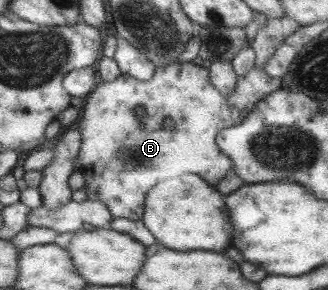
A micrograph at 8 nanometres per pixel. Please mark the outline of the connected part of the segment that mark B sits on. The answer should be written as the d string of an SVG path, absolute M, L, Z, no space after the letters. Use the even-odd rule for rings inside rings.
M180 61L158 67L155 78L150 81L136 79L130 74L121 75L116 81L101 81L85 100L84 116L79 123L79 129L84 134L80 170L87 177L84 190L89 199L104 201L116 217L143 220L147 213L149 191L162 180L198 174L217 186L231 171L237 171L235 160L220 147L219 135L228 128L243 124L262 99L282 89L283 80L270 75L264 68L256 67L240 78L234 93L224 94L213 82L210 64ZM138 107L145 108L145 116L138 115ZM168 117L175 122L172 130L162 128Z

